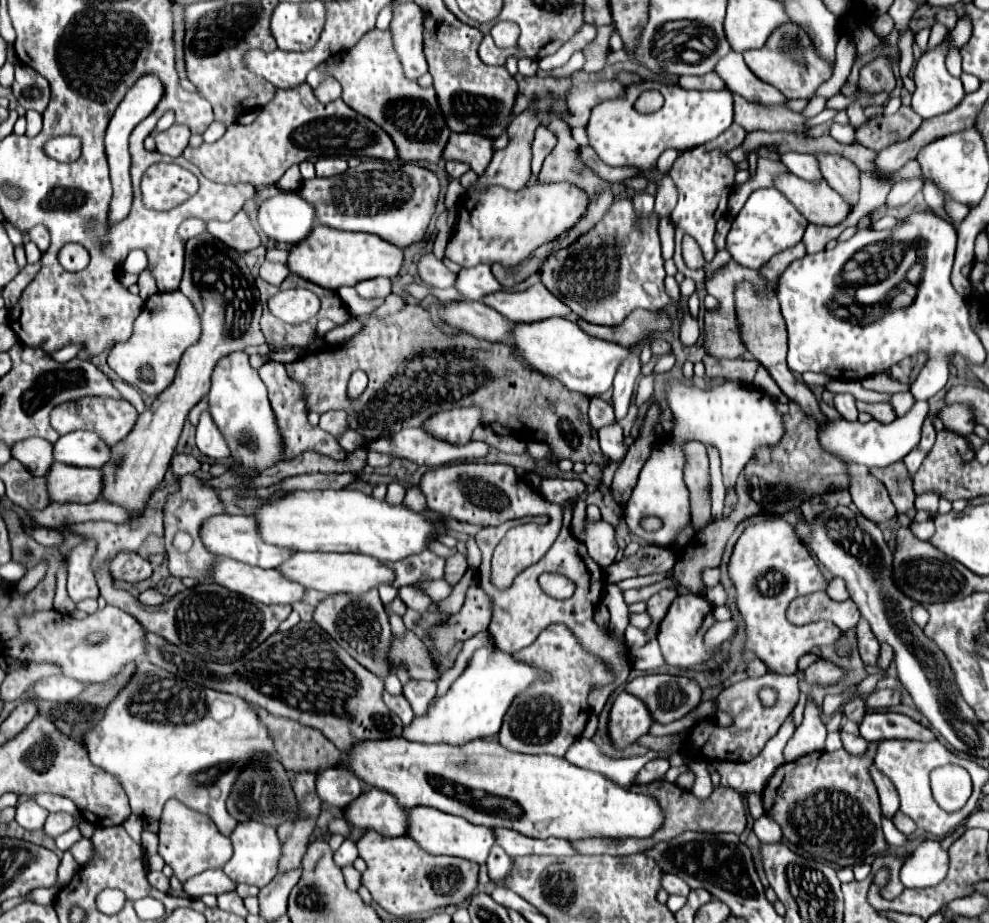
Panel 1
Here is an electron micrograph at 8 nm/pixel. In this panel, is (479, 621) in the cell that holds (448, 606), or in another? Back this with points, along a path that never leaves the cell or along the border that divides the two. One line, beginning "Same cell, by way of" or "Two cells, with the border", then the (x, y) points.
Two cells, with the border (443, 618), (449, 618), (461, 610), (469, 585), (477, 583)

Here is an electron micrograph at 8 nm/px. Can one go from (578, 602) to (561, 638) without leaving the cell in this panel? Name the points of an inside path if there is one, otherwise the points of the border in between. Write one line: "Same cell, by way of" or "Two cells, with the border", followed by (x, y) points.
Two cells, with the border (513, 655), (534, 643), (539, 633), (545, 627), (555, 623), (563, 624), (579, 640), (580, 644)

